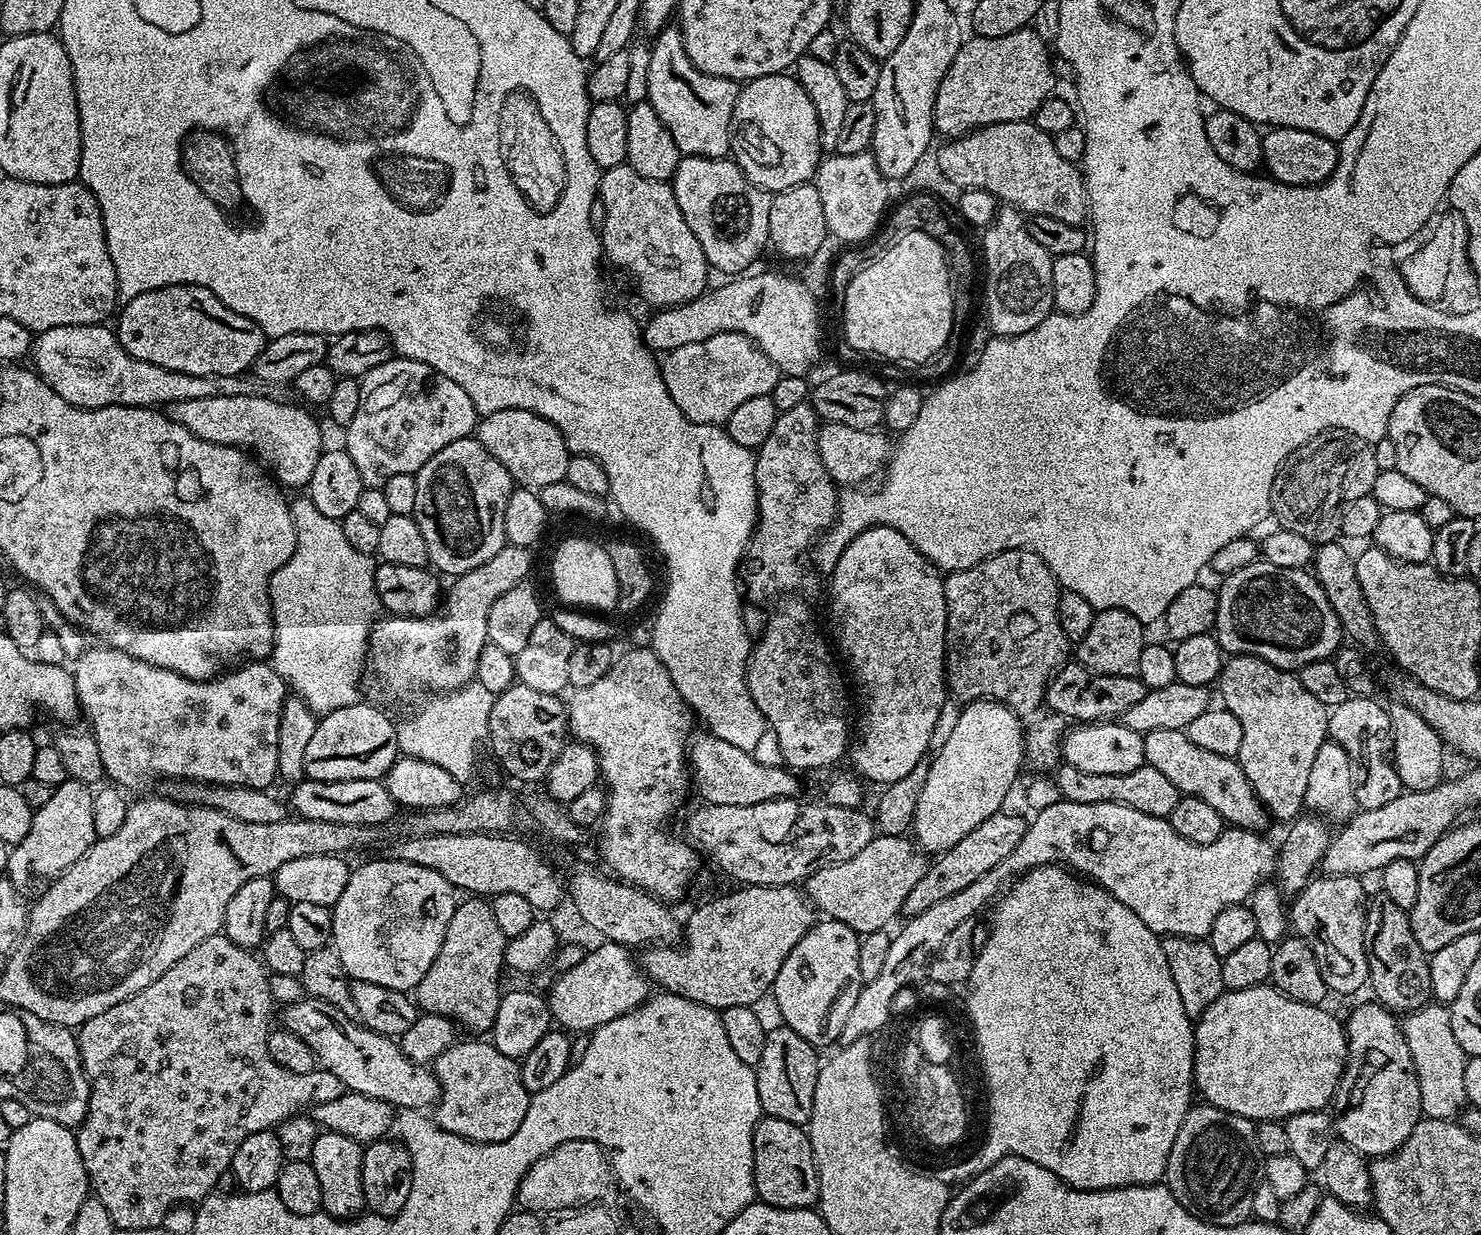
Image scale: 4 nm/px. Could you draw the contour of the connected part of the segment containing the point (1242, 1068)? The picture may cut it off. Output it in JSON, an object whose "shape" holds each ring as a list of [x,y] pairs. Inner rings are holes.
{"shape":[[[1268,982],[1259,984],[1258,986],[1243,988],[1237,992],[1226,990],[1217,1000],[1210,1002],[1210,1006],[1206,1006],[1206,1010],[1194,1024],[1196,1029],[1196,1057],[1194,1058],[1194,1074],[1196,1075],[1194,1081],[1195,1091],[1199,1095],[1201,1092],[1204,1095],[1201,1097],[1214,1107],[1221,1108],[1227,1112],[1233,1112],[1253,1122],[1261,1120],[1278,1120],[1283,1122],[1289,1116],[1293,1116],[1299,1112],[1319,1112],[1327,1109],[1333,1103],[1336,1088],[1339,1086],[1340,1079],[1344,1073],[1344,1064],[1348,1061],[1348,1034],[1341,1017],[1339,1020],[1338,1017],[1331,1016],[1326,1009],[1327,1007],[1319,1004],[1298,1002],[1294,998],[1282,994]]]}

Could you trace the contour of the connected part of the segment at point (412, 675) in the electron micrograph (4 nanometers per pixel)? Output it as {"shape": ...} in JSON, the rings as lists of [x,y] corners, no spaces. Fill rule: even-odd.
{"shape":[[[505,543],[502,550],[498,550],[498,554],[494,554],[494,558],[490,558],[490,562],[482,562],[482,566],[478,566],[474,570],[470,570],[466,574],[455,577],[451,581],[452,589],[447,589],[446,595],[442,600],[442,611],[439,614],[431,616],[393,616],[391,614],[385,615],[383,618],[377,619],[373,623],[372,631],[368,634],[368,654],[366,657],[366,668],[372,676],[376,679],[376,684],[389,696],[392,700],[400,700],[403,696],[408,696],[411,692],[416,692],[419,688],[429,688],[429,693],[432,694],[447,694],[455,692],[458,688],[463,688],[465,684],[470,683],[471,680],[476,679],[476,667],[478,666],[478,654],[482,654],[482,650],[488,642],[488,619],[490,618],[490,606],[494,606],[494,602],[498,602],[498,598],[502,598],[502,594],[506,594],[506,590],[514,590],[514,586],[525,583],[529,579],[528,571],[532,568],[532,555],[529,549],[522,546],[514,546],[510,543]]]}

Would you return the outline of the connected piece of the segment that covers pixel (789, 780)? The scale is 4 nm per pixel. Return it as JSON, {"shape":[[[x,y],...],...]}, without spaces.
{"shape":[[[697,735],[686,752],[691,783],[695,791],[696,788],[700,791],[699,799],[703,803],[718,806],[750,806],[767,800],[783,800],[801,795],[800,780],[796,777],[799,775],[793,769],[779,763],[763,764],[762,761],[755,760],[757,757],[751,752],[738,750],[738,746],[730,746],[730,742],[722,742],[722,738],[717,736],[704,735]]]}

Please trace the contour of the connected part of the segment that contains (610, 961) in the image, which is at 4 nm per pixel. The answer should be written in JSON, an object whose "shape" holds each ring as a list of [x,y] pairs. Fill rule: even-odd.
{"shape":[[[600,942],[593,952],[592,949],[585,951],[578,966],[557,975],[554,980],[552,989],[546,992],[548,1011],[561,1029],[572,1034],[591,1034],[598,1026],[633,1012],[650,995],[650,981],[640,969],[637,957],[623,944],[611,942]]]}

